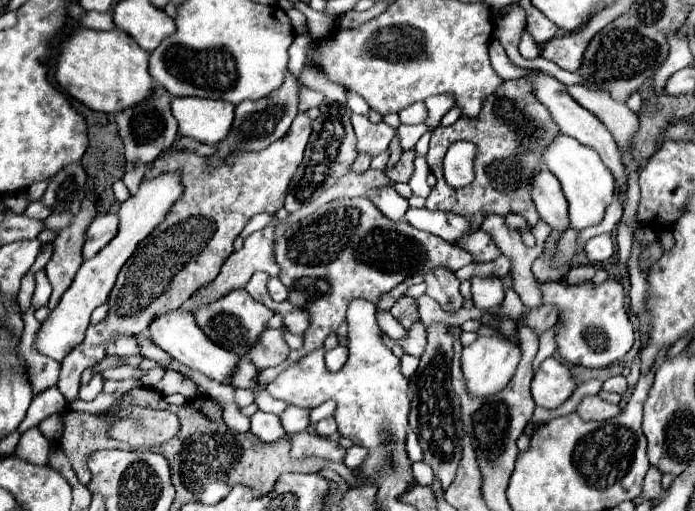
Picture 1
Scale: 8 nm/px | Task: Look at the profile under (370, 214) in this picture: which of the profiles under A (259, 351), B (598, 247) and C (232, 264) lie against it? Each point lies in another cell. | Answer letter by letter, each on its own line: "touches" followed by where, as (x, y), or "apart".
A: touches (276, 364)
B: apart
C: touches (275, 257)

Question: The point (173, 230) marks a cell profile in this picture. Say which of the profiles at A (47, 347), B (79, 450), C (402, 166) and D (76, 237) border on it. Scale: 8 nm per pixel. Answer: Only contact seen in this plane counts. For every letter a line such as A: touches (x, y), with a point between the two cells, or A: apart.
A: touches (171, 205)
B: touches (62, 425)
C: apart
D: apart

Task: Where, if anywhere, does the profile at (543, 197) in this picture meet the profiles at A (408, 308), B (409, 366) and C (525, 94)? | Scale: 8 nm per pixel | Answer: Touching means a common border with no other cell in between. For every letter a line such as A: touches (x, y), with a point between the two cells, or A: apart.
A: apart
B: apart
C: touches (530, 195)

